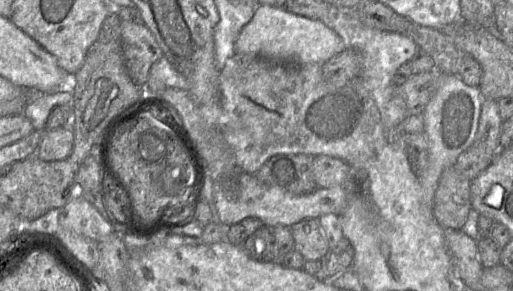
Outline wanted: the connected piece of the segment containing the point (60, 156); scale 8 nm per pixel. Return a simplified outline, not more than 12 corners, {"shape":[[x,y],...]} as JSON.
{"shape":[[69,125],[42,131],[35,156],[45,162],[71,154],[74,133]]}

